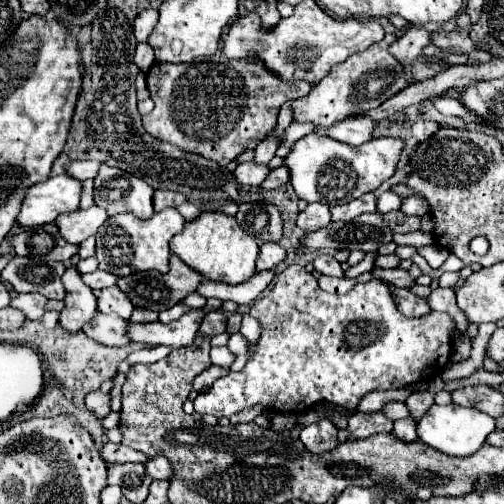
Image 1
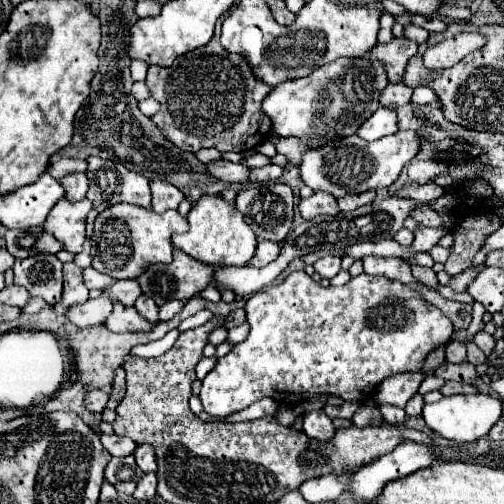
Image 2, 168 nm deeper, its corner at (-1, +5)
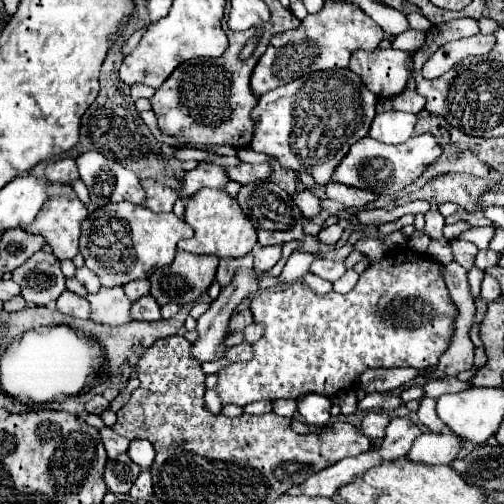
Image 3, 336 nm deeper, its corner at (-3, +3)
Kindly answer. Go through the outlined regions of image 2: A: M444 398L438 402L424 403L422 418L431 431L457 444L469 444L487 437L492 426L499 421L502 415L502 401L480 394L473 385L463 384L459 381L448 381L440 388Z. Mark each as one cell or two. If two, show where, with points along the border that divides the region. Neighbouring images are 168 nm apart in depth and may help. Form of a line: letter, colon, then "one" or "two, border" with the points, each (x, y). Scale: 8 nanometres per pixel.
A: two, border (478, 393), (461, 394), (444, 396)

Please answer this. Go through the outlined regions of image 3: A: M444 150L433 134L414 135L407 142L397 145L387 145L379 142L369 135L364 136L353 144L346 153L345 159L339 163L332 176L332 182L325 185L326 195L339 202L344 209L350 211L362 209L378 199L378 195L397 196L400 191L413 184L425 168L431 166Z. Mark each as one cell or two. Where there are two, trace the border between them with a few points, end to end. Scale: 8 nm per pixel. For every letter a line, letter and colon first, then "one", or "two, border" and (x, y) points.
A: two, border (332, 181), (337, 180), (340, 183), (367, 189), (377, 195)

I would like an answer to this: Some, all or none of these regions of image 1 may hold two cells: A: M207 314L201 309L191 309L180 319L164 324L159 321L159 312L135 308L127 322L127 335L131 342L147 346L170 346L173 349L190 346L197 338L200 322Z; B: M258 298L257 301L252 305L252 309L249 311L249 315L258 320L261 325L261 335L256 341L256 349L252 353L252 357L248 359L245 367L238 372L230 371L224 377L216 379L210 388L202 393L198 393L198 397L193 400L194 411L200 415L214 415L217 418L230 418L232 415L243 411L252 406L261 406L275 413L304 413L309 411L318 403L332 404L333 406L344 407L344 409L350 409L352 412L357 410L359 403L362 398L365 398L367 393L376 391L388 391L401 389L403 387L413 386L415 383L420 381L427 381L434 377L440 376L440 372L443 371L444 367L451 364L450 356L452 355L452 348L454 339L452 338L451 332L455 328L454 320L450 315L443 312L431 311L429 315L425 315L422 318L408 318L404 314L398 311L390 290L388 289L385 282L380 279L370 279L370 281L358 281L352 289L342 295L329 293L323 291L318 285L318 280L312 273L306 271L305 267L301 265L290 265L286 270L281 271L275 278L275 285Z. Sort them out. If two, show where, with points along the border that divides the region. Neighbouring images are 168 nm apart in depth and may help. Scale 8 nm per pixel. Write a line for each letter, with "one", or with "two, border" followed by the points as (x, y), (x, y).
A: two, border (158, 320), (143, 322), (129, 322)
B: one

